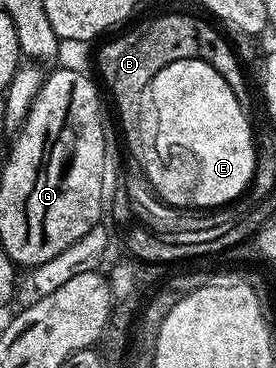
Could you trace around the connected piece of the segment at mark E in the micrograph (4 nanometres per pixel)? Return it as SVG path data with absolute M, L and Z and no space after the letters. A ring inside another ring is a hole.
M184 59L159 69L149 83L148 98L157 102L161 110L161 159L165 159L165 171L161 171L161 183L153 190L158 199L173 207L186 209L216 209L240 199L249 190L253 170L257 164L254 128L249 128L242 100L235 97L231 85L211 69L202 59Z

